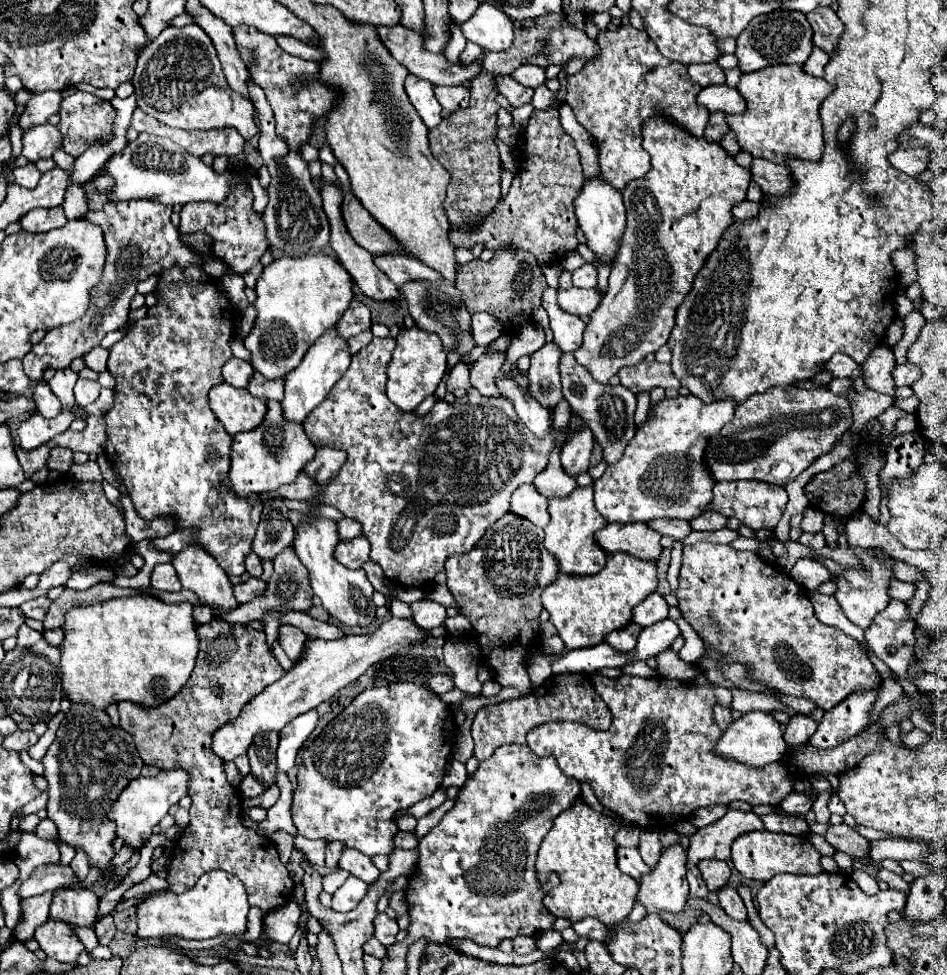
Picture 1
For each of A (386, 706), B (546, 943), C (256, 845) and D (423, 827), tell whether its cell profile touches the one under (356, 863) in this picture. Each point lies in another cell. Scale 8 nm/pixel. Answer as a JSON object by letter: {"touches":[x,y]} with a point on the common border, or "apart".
{"A":{"touches":[358,851]},"B":"apart","C":"apart","D":"apart"}

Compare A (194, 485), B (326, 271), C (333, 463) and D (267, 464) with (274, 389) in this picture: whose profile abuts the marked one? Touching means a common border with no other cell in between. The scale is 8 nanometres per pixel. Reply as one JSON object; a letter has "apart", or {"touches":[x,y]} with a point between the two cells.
{"A":"apart","B":{"touches":[267,377]},"C":"apart","D":{"touches":[274,399]}}

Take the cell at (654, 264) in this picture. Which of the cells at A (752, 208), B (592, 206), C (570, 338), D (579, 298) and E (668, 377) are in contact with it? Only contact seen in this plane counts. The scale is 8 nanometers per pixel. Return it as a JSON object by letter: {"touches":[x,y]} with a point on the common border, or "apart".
{"A":{"touches":[734,205]},"B":{"touches":[623,229]},"C":{"touches":[582,338]},"D":{"touches":[598,305]},"E":{"touches":[630,365]}}

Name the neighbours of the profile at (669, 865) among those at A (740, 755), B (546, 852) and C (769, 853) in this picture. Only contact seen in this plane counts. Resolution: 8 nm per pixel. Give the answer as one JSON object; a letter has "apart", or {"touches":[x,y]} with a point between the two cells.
{"A":"apart","B":{"touches":[638,890]},"C":"apart"}

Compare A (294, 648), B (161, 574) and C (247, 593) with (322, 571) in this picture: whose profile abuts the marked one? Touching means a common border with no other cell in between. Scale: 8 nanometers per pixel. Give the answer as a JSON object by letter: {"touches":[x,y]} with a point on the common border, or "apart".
{"A":"apart","B":"apart","C":"apart"}

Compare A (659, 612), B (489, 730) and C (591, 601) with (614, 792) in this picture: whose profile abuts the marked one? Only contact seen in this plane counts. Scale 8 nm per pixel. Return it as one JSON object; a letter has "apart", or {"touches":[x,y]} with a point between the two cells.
{"A":"apart","B":{"touches":[578,722]},"C":"apart"}

